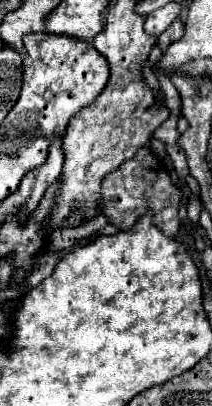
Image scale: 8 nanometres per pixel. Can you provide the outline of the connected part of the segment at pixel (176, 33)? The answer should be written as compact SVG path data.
M176 18L176 20L166 28L166 32L162 32L162 36L158 38L158 46L160 46L162 50L166 50L172 42L180 40L182 34L184 34L184 22L182 22L180 18Z

